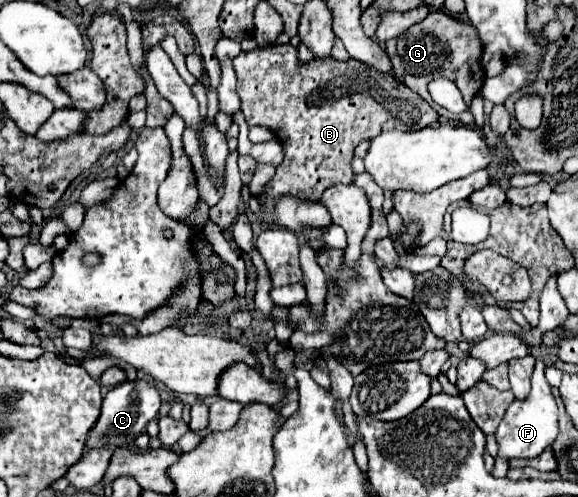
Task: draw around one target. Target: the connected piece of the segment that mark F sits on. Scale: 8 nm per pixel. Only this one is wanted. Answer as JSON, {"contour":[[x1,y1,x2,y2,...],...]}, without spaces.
{"contour":[[538,359,534,375,532,375,530,395,526,395,526,399,514,399,500,421,500,427,496,431,498,455,496,455,496,463,490,471,494,477,506,475,510,459,538,457,558,437,558,407,556,407,556,399,552,395,552,387,548,385,548,381,544,377,544,367,546,367,546,363,542,359]]}

